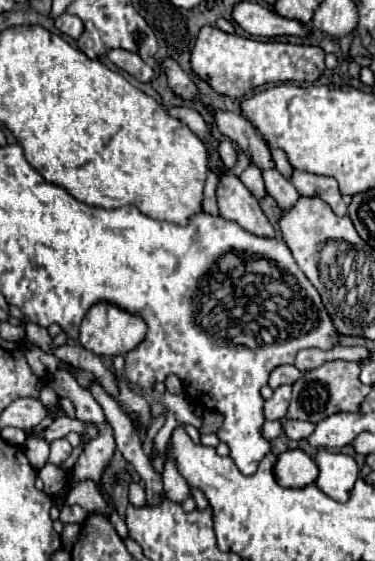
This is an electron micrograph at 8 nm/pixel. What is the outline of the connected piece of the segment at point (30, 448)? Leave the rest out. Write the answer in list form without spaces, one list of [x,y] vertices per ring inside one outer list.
[[[29,434],[29,438],[25,440],[25,454],[29,458],[29,462],[33,464],[33,468],[41,470],[47,464],[47,456],[49,456],[49,444],[41,438],[37,438],[35,434]]]

